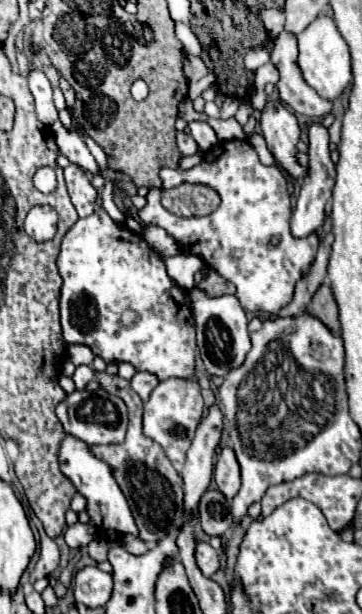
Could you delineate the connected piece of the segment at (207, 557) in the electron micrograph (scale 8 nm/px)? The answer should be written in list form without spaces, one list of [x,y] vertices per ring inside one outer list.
[[[197,543],[197,547],[195,547],[195,559],[197,559],[197,567],[201,569],[201,573],[205,577],[211,577],[219,569],[217,551],[209,543]]]

